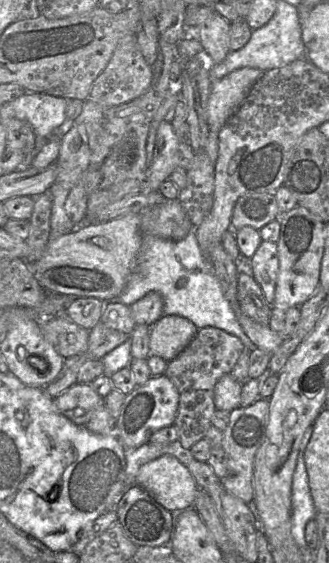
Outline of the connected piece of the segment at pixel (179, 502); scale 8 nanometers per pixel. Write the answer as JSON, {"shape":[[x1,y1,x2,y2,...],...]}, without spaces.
{"shape":[[170,454,144,464,137,474,136,484,171,512,193,507,198,491,188,468]]}

